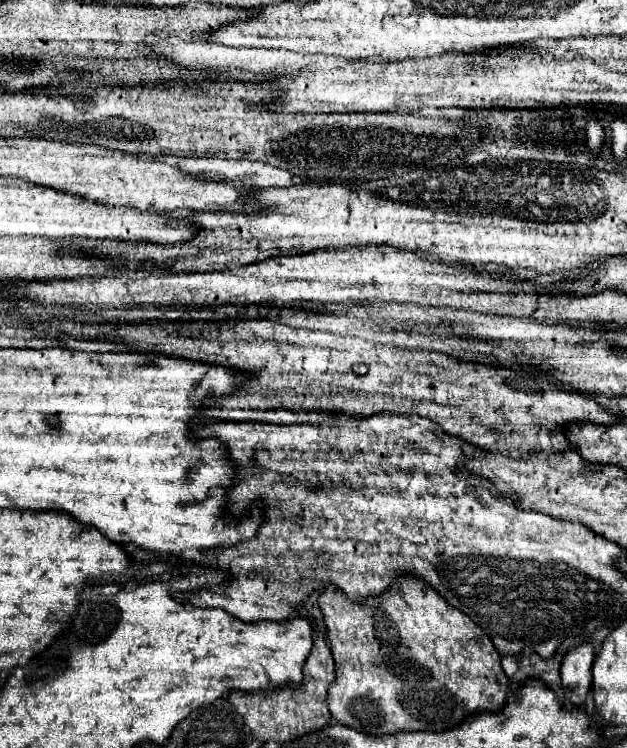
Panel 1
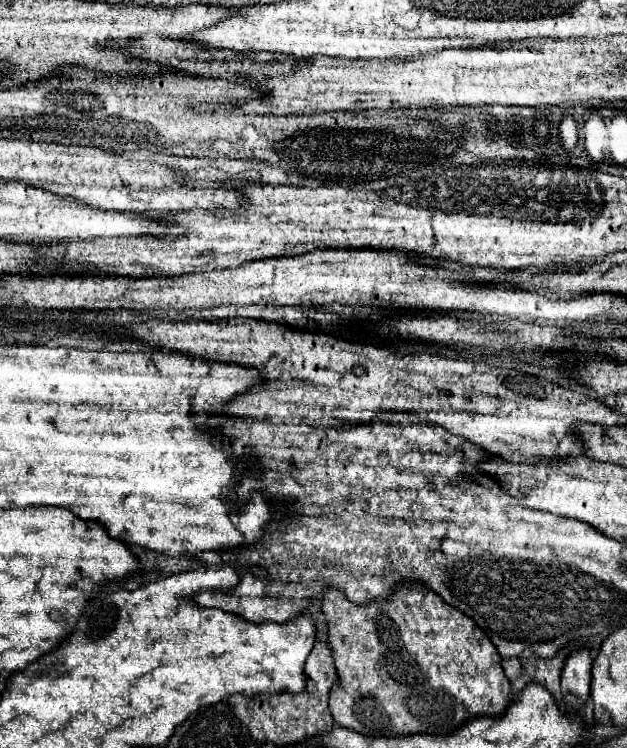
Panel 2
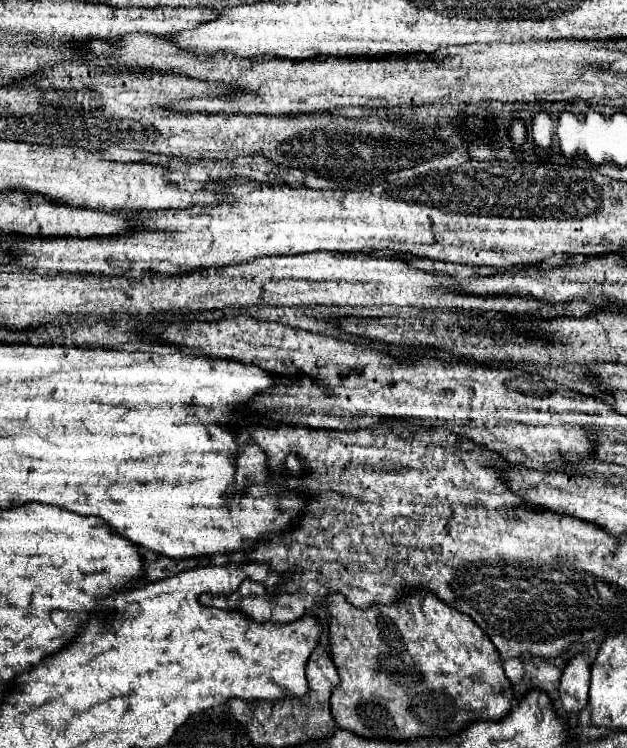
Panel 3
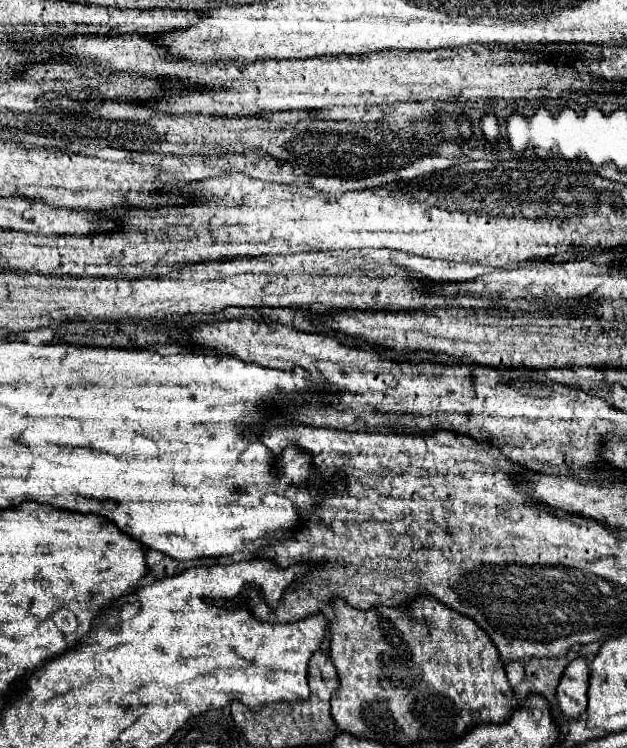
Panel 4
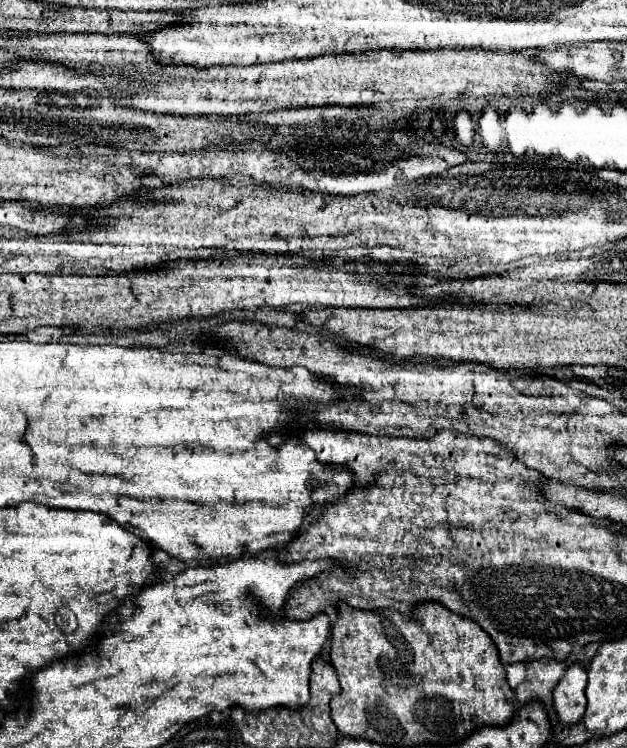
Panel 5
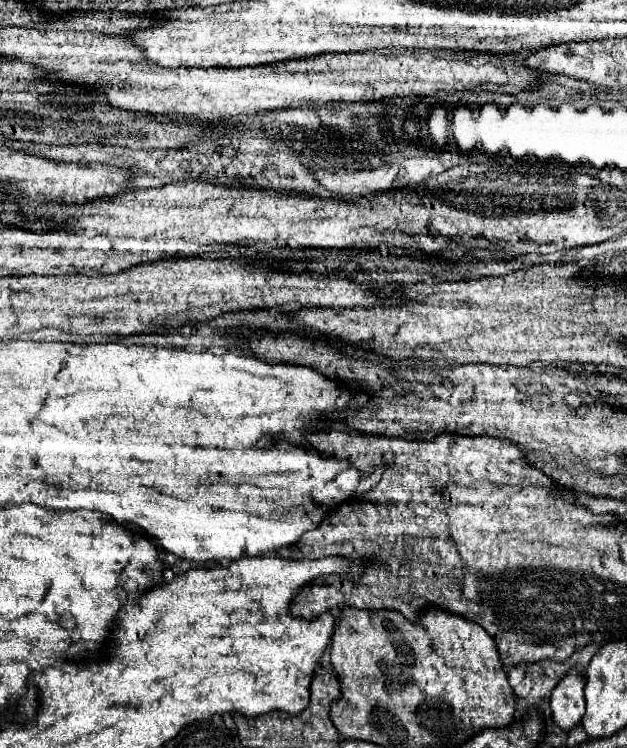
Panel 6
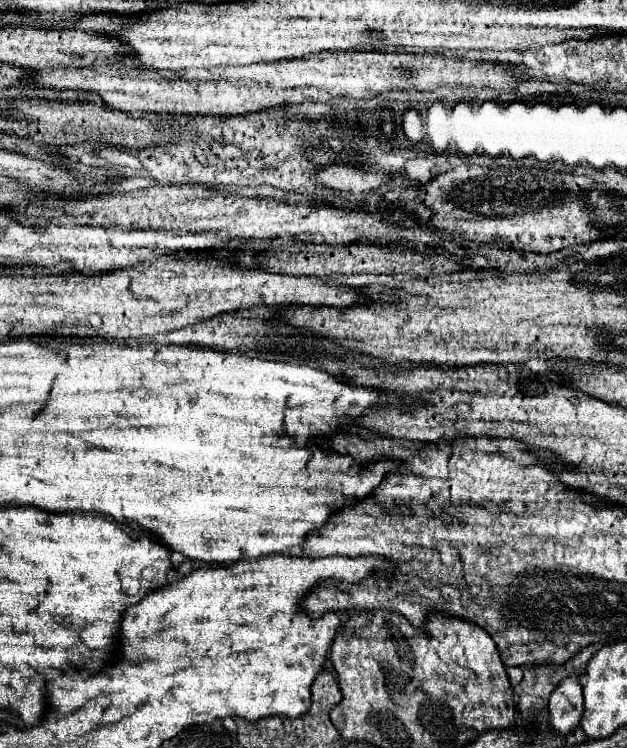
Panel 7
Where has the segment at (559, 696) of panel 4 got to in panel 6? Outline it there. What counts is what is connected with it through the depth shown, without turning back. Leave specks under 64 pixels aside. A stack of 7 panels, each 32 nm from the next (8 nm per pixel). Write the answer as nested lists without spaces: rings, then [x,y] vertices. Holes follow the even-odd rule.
[[[574,668],[560,680],[560,684],[552,690],[550,708],[552,708],[552,720],[560,730],[570,732],[572,728],[580,724],[580,718],[584,716],[584,674],[582,670]]]

